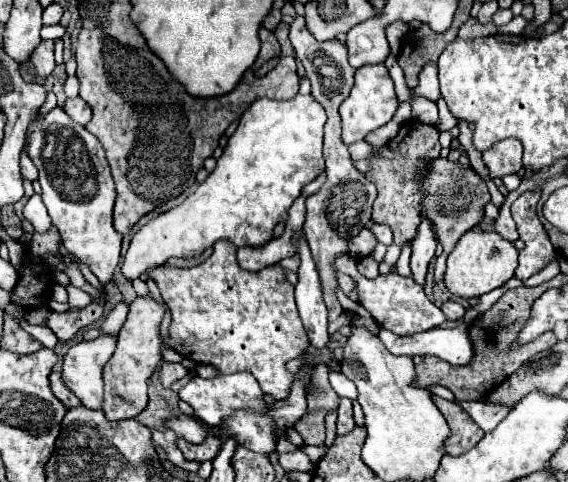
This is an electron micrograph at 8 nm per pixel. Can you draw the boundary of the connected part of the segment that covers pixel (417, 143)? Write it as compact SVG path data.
M411 121L413 125L403 125L395 139L391 139L385 147L379 149L375 157L369 159L373 165L371 175L367 173L367 179L375 183L379 195L373 203L373 221L385 223L391 227L395 245L403 245L405 241L411 241L415 237L415 229L421 219L421 201L423 191L419 187L419 165L421 161L435 161L439 157L441 145L437 143L439 131L433 125L423 125L417 121Z

